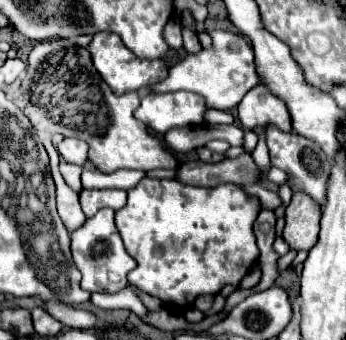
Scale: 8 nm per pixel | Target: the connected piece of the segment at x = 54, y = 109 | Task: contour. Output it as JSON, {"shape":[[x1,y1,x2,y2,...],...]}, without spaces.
{"shape":[[92,35,79,36,76,44,64,38,52,38,42,40,34,46,28,56,26,78,22,80,22,94,28,102,28,118,40,130,88,142,88,158,100,172,110,174,120,168,176,168,176,158,162,148,156,136,148,134,146,126,140,124,140,120,134,118,134,110,140,104,140,94,128,92,126,98,116,96,92,66,88,48,82,48,91,40]]}

